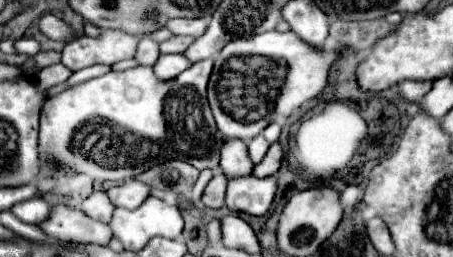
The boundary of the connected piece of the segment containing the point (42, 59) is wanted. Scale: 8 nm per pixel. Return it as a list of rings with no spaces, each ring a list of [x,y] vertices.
[[[39,52],[35,56],[37,60],[37,68],[45,68],[45,66],[51,66],[51,64],[59,64],[61,62],[61,52]]]

